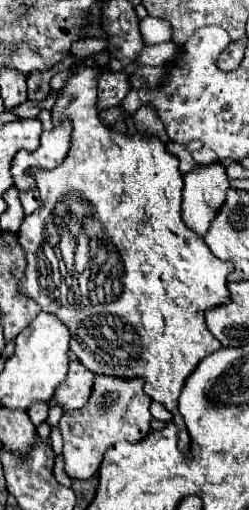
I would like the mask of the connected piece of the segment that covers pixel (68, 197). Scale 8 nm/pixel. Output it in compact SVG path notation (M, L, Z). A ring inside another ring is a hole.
M77 65L53 105L53 123L61 125L69 121L73 127L71 147L59 167L33 175L41 193L41 205L23 219L17 233L29 261L19 289L35 299L43 311L55 313L67 323L71 331L71 351L93 373L123 379L145 377L145 393L173 413L173 423L179 429L179 449L189 455L189 435L183 417L177 415L177 397L199 361L221 349L221 343L207 329L203 313L229 301L227 275L233 271L233 265L211 255L205 239L185 227L181 219L183 177L177 157L167 151L165 143L139 133L123 135L101 121L103 109L97 107L97 75L101 75L101 67ZM59 213L91 215L101 225L99 239L93 239L89 247L89 265L79 275L77 283L73 281L73 271L59 265L59 237L57 231L51 231L51 227L55 227L53 219Z

